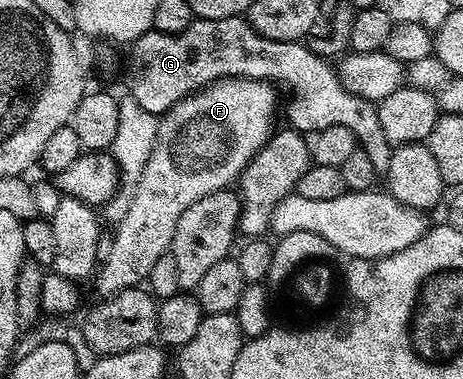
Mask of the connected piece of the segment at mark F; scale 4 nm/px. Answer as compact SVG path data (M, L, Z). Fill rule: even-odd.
M220 78L217 82L183 98L171 106L158 119L155 143L149 160L134 183L135 195L127 206L127 215L115 230L115 239L101 262L101 269L94 275L95 290L99 296L114 296L122 290L138 287L148 272L157 264L162 254L171 249L177 220L189 204L197 204L205 196L226 190L243 173L252 156L267 142L273 133L271 113L275 110L272 83L257 78Z

